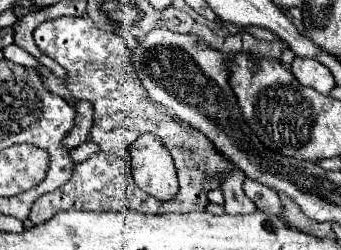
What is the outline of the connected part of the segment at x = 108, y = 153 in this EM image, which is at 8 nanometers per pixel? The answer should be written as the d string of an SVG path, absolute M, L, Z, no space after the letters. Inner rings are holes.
M58 17L58 19L50 19L42 25L38 25L34 29L34 41L44 55L48 55L50 59L54 59L58 65L62 65L66 69L66 77L62 81L64 81L66 89L72 93L72 97L76 101L92 103L94 123L90 129L90 141L98 143L100 151L94 157L90 157L86 163L76 163L74 173L66 185L58 187L52 193L38 197L38 201L34 201L34 205L30 209L30 221L34 221L36 225L44 223L52 215L56 215L58 211L124 211L124 209L134 209L140 213L190 213L190 211L204 211L206 209L206 205L208 205L206 193L210 189L218 189L222 185L222 181L236 169L236 165L230 165L230 161L226 161L214 149L212 141L204 133L198 133L194 127L180 121L176 115L172 115L170 109L160 107L158 103L150 101L148 93L136 81L134 69L126 61L126 57L130 57L128 53L132 47L130 35L118 35L118 33L102 31L90 21L90 17ZM144 133L154 133L156 137L160 137L164 147L170 151L170 155L174 159L174 165L178 171L178 181L180 181L180 191L170 201L154 199L152 195L142 191L132 179L130 145Z

